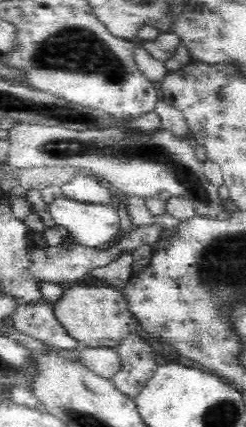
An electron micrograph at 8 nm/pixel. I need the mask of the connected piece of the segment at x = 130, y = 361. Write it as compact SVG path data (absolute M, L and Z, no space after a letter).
M129 333L117 349L123 368L110 379L122 396L134 401L158 367L156 353L135 333Z

